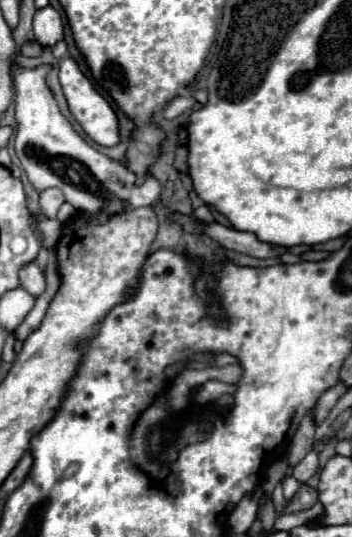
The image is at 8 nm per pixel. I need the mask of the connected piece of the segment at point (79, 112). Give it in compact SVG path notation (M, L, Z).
M66 56L66 58L60 60L60 74L58 76L60 76L60 84L62 84L62 90L64 90L64 96L68 100L70 112L80 122L84 132L96 144L102 144L102 146L116 146L116 144L120 144L120 124L118 124L118 116L116 116L114 108L94 88L94 84L82 74L82 70L78 68L78 62L72 56Z

